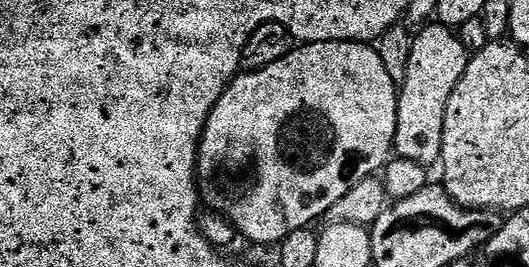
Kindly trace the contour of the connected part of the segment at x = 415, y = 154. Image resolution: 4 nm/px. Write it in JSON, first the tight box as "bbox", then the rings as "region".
{"bbox":[394,21,469,165],"region":[[[435,21],[424,26],[413,38],[413,53],[409,53],[409,69],[405,81],[399,87],[399,112],[394,154],[401,159],[417,161],[424,165],[439,163],[445,129],[445,109],[461,73],[465,73],[469,53],[461,45],[458,34],[452,28]]]}

